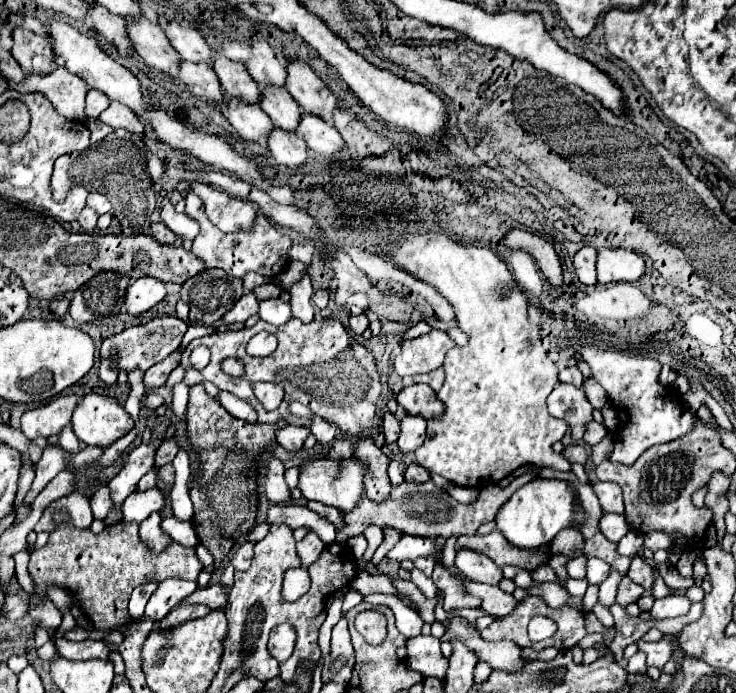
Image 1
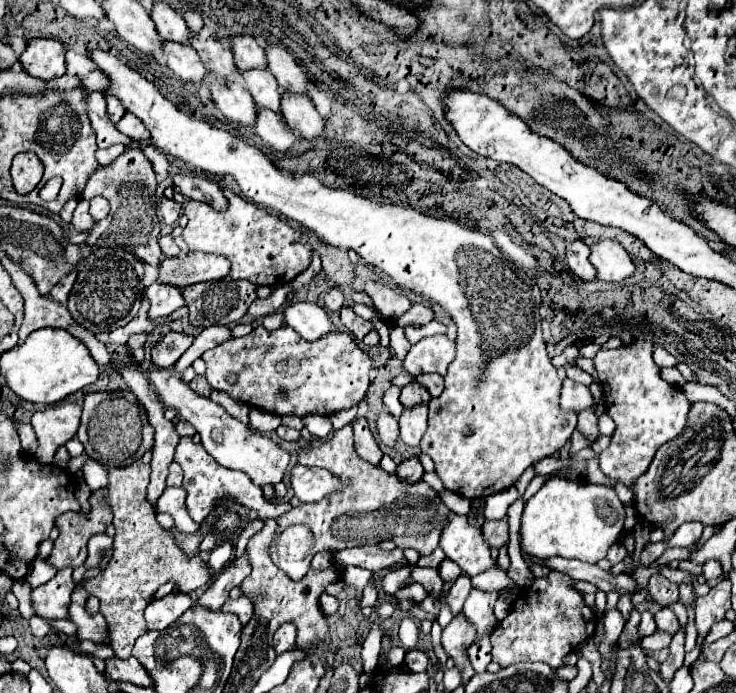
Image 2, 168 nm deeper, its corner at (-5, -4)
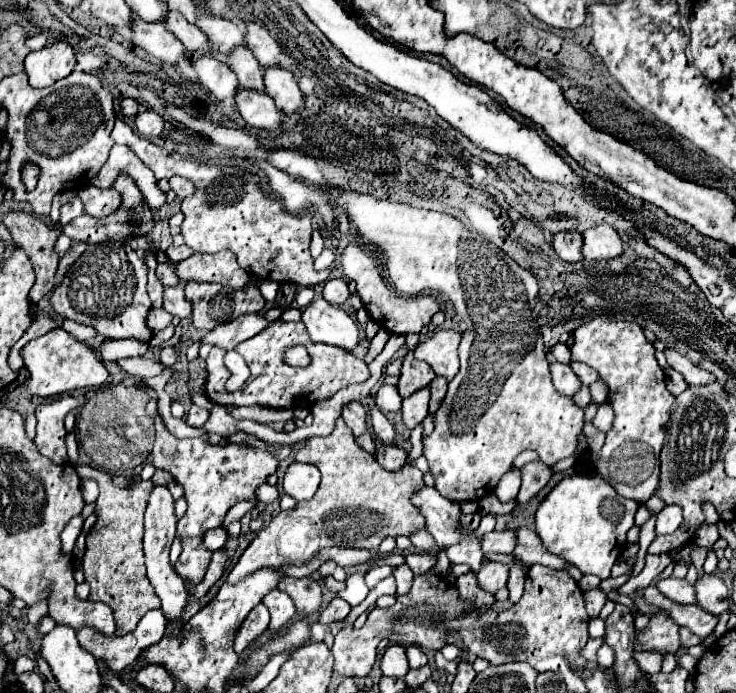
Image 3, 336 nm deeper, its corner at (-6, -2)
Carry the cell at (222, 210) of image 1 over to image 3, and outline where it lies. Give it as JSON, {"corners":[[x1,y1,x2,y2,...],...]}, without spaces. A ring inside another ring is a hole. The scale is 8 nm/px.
{"corners":[[173,176,171,180,169,180,169,184,171,184,171,190,177,194,177,196,181,196,181,198,187,198,189,194,195,194,195,184,191,182,191,180,187,180,187,178,183,178,183,176]]}

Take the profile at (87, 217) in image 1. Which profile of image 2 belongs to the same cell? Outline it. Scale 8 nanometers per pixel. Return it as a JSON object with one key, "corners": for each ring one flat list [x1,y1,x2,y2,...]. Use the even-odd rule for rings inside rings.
{"corners":[[80,200,78,202,78,208,74,210,74,216,72,216,72,226,76,232,88,232,92,226,94,226,94,218,90,216,88,212,88,200]]}

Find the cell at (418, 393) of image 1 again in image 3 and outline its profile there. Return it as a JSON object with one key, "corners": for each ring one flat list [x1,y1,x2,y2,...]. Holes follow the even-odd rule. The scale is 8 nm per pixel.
{"corners":[[409,352,403,360,401,378,399,378,399,384,397,384,401,398,409,398,415,390,421,390,421,388,429,386,433,378,435,378,435,374,433,374,431,366,415,360,413,352]]}

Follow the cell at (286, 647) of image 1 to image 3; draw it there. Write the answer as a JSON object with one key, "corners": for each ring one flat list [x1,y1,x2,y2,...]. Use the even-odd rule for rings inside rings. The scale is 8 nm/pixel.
{"corners":[[271,590,269,594,265,594,263,598,263,604,269,608,271,612,271,622,269,622,269,632,275,636,275,634,281,634,283,630,287,630,287,626,291,624,293,616,295,616,295,604,293,600,289,598,289,594,281,592,281,590]]}

